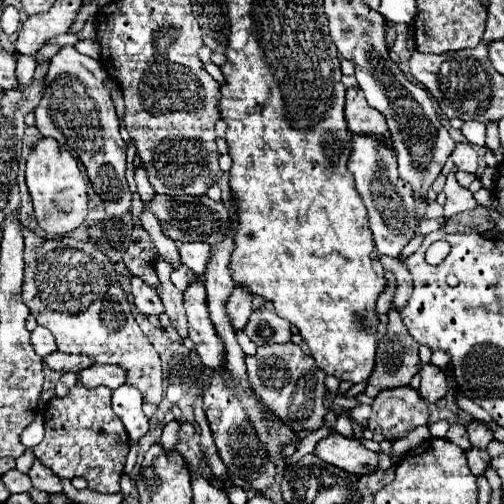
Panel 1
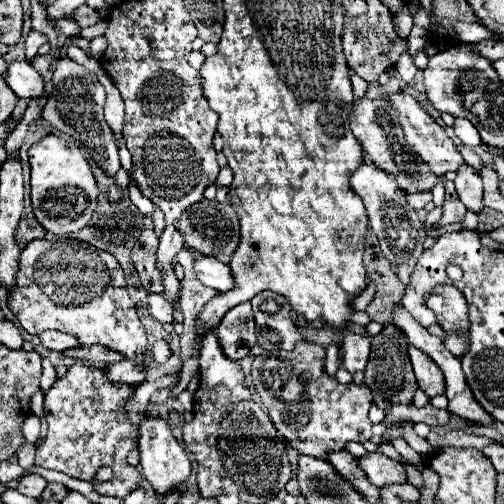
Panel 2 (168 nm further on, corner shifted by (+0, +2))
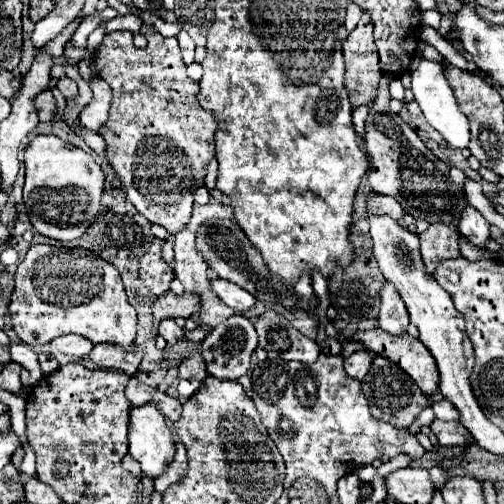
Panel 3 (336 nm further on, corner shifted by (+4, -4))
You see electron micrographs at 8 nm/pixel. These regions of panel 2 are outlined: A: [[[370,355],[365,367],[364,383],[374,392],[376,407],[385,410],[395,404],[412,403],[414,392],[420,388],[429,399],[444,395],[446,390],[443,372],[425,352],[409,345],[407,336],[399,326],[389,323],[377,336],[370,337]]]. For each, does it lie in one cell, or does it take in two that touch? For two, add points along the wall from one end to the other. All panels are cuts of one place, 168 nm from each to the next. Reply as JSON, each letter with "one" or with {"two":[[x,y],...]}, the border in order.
{"A":{"two":[[410,345],[407,348],[408,358],[418,387]]}}

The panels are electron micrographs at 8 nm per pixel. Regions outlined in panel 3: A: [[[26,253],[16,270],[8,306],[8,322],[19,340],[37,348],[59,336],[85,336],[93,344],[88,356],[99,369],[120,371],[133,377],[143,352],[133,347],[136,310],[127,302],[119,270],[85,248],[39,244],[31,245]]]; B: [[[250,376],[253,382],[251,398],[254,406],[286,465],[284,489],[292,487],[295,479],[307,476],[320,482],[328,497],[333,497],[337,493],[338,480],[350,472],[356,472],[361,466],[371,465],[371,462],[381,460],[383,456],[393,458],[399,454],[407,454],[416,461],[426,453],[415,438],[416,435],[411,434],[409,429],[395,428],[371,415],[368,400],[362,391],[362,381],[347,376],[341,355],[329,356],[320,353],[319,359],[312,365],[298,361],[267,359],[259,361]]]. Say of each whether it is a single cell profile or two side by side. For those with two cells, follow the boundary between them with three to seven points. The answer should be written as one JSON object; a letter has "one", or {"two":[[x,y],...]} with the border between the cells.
{"A":{"two":[[93,345],[98,342],[104,342],[121,345],[125,349],[132,347]]},"B":"one"}

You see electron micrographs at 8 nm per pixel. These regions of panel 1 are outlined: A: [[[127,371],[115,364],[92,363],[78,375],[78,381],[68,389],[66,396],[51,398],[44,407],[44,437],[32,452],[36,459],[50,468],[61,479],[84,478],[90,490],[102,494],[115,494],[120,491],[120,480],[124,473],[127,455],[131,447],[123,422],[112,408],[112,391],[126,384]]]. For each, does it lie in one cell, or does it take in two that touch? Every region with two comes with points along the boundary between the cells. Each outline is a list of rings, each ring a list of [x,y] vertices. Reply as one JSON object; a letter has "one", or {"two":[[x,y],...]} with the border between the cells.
{"A":{"two":[[78,381],[89,387],[104,385],[112,390]]}}

